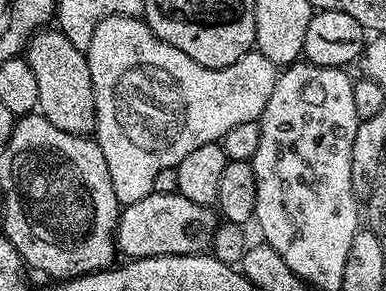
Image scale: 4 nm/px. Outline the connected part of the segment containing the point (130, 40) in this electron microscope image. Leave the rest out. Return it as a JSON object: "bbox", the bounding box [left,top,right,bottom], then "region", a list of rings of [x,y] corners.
{"bbox":[84,17,279,207],"region":[[[105,17],[92,31],[92,39],[84,50],[88,71],[92,75],[92,91],[96,99],[96,140],[104,151],[104,163],[108,163],[108,175],[112,179],[112,191],[116,191],[119,206],[125,207],[144,199],[154,192],[156,171],[173,169],[196,147],[204,147],[213,141],[221,142],[232,127],[240,123],[258,121],[268,99],[272,99],[272,87],[276,87],[279,70],[257,51],[245,53],[228,67],[213,69],[188,59],[184,51],[164,43],[138,17]]]}

